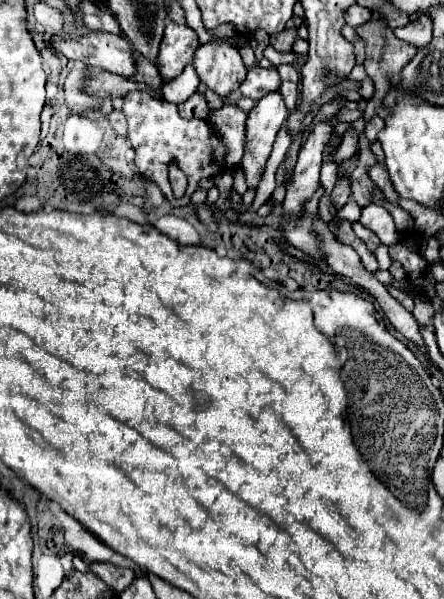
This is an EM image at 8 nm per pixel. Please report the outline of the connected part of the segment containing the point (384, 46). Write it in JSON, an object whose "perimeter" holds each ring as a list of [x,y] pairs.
{"perimeter":[[[383,17],[369,21],[365,27],[363,27],[363,25],[357,27],[357,33],[359,33],[361,39],[365,41],[365,53],[367,53],[367,59],[365,59],[363,67],[365,67],[367,75],[373,79],[373,83],[375,83],[375,95],[373,95],[373,99],[369,99],[367,109],[365,109],[365,113],[363,113],[365,119],[371,119],[371,117],[375,115],[377,107],[383,105],[383,99],[385,99],[385,95],[389,93],[391,83],[397,81],[397,77],[401,75],[401,69],[409,63],[409,59],[417,53],[417,49],[415,49],[413,45],[409,45],[409,43],[397,39],[395,33],[393,33],[393,29],[387,25],[387,21],[385,21]]]}

